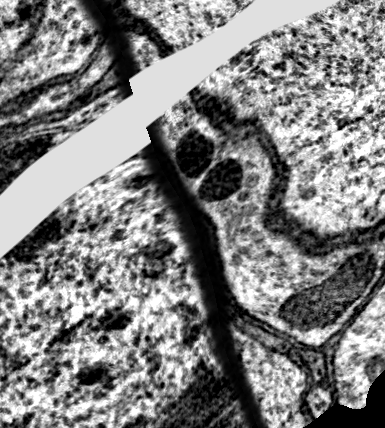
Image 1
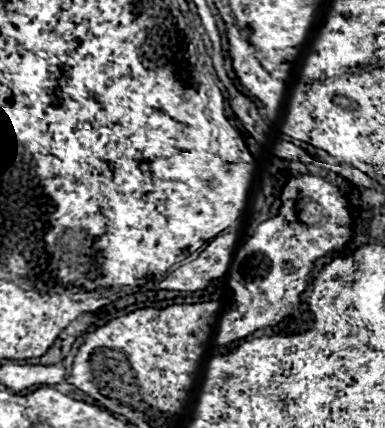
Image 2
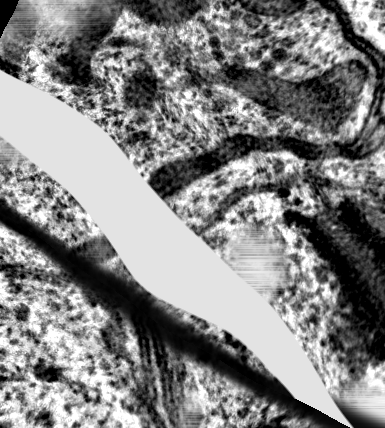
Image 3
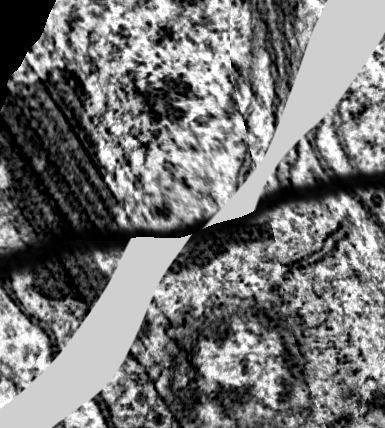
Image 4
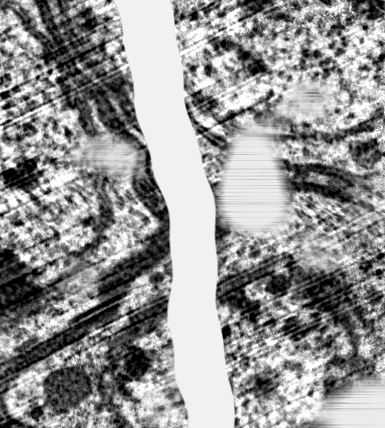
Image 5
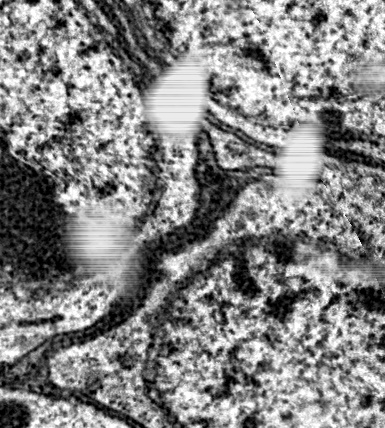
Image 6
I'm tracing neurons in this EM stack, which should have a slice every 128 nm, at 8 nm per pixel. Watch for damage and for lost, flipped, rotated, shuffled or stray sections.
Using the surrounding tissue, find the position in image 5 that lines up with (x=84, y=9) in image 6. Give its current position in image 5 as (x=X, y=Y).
(x=21, y=31)

